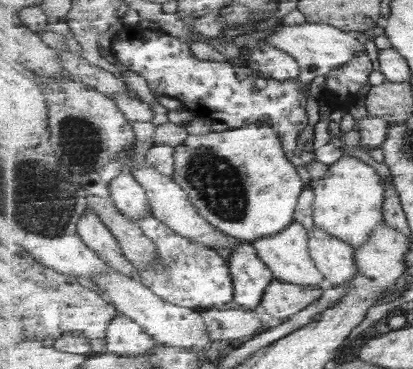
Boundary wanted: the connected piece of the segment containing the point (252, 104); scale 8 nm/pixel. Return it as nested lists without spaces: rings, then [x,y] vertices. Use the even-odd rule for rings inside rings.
[[[138,24],[123,25],[111,42],[115,58],[128,69],[143,77],[156,95],[172,96],[198,117],[225,122],[230,129],[260,123],[277,130],[290,162],[305,168],[317,158],[313,151],[298,148],[298,136],[308,126],[306,98],[299,80],[274,80],[233,60],[216,62],[200,60],[192,54],[190,42],[176,38],[162,30],[142,29]]]

